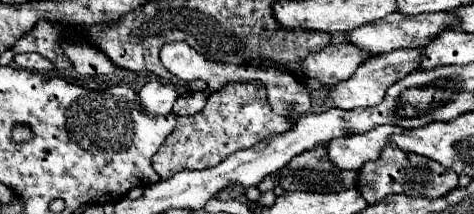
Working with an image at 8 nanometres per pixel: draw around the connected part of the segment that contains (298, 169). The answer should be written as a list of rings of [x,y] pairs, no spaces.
[[[314,147],[290,159],[278,171],[278,185],[284,191],[334,193],[354,187],[356,171],[340,171],[326,159],[324,147]]]

